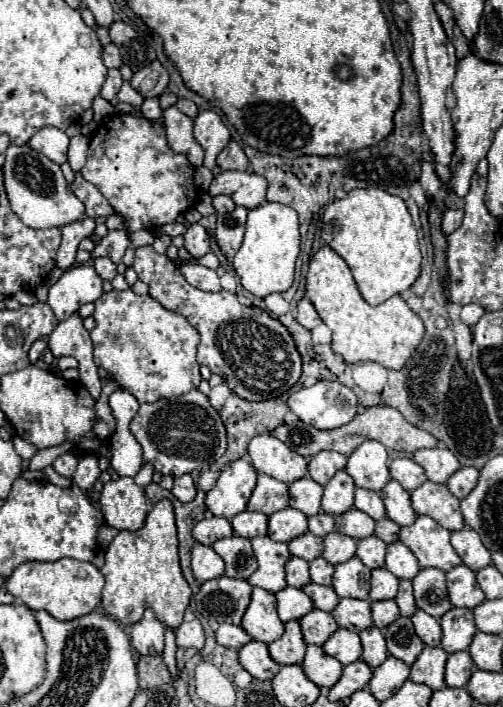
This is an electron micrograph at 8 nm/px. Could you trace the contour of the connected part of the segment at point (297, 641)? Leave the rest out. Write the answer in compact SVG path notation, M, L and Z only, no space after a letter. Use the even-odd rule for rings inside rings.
M288 621L284 635L270 643L270 655L280 665L302 663L306 655L306 641L302 637L302 629L298 621Z

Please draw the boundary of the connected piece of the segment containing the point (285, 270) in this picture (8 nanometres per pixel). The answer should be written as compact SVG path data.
M262 203L248 211L244 243L234 255L234 271L242 279L242 287L256 297L282 293L294 283L294 265L300 253L298 215L292 207L282 203Z

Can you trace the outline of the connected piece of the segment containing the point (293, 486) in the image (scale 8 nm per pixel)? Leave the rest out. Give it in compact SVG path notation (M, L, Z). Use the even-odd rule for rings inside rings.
M302 477L294 483L290 483L290 507L312 517L312 515L320 513L322 493L324 493L322 485L318 485L310 477Z

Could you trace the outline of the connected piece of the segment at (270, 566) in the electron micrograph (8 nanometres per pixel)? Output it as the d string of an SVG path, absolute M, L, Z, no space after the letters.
M254 537L252 549L258 559L258 569L250 575L252 587L262 587L272 593L286 587L286 561L292 557L286 543L272 541L270 537Z

